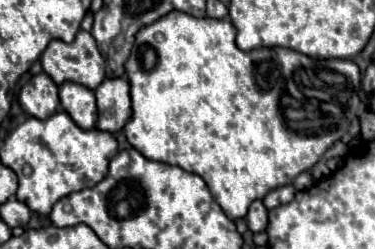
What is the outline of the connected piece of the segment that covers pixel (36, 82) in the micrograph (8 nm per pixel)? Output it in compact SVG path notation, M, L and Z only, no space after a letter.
M47 73L35 75L19 91L21 109L37 119L51 117L59 109L59 89Z

